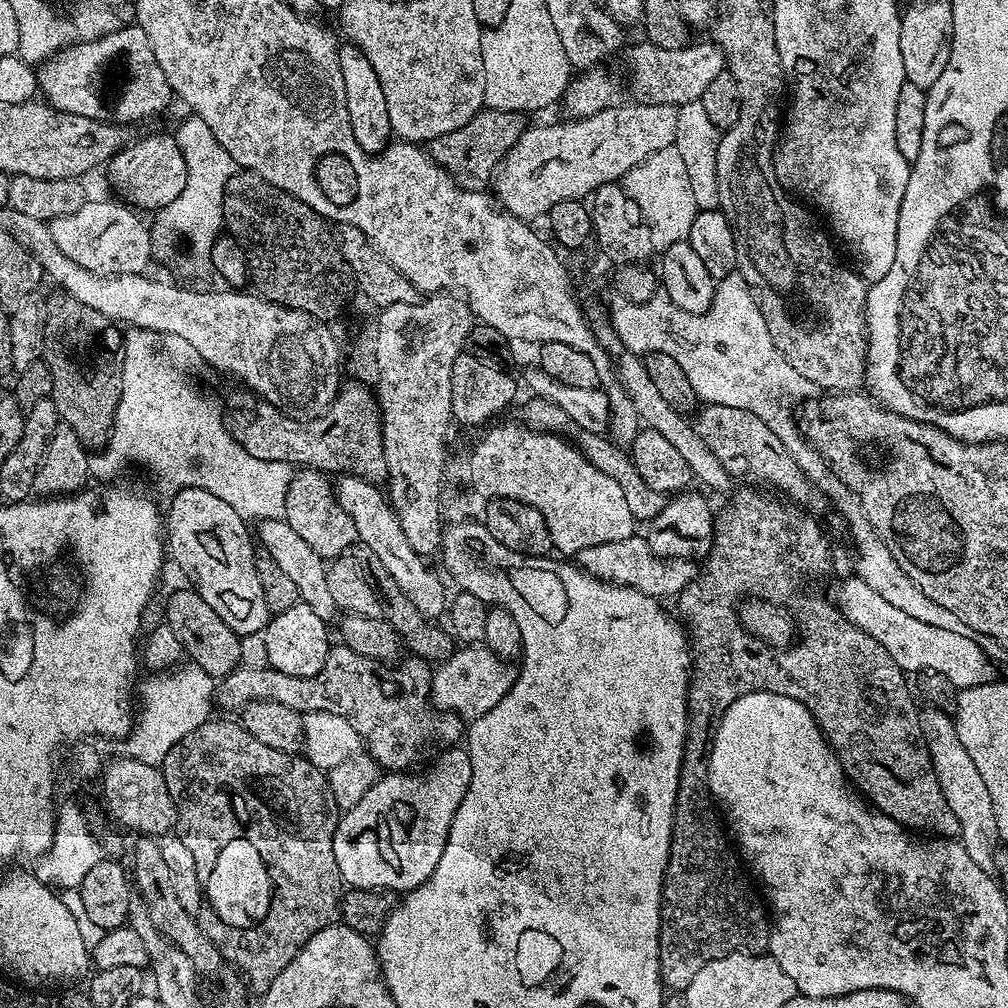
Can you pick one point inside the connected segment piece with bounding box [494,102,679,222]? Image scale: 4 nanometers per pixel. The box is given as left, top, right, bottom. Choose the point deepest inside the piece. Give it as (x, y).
(554, 162)

